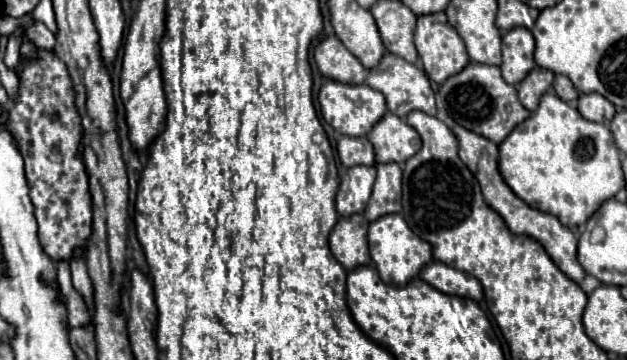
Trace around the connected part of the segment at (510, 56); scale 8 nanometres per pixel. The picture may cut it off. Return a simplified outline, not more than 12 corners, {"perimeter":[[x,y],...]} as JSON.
{"perimeter":[[528,28],[502,36],[502,78],[516,86],[534,68]]}

